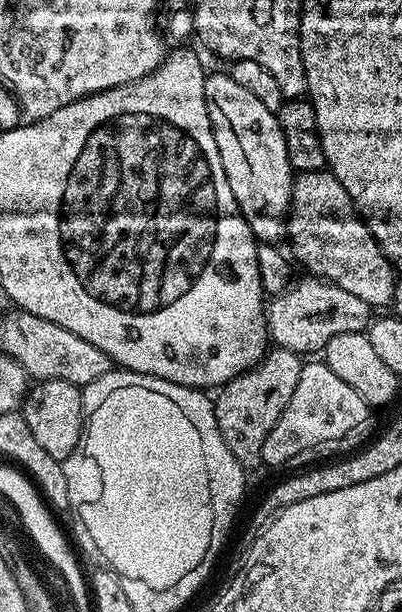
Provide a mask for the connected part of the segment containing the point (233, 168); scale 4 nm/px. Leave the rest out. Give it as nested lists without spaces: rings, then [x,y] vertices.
[[[227,72],[206,75],[205,104],[209,108],[213,140],[217,140],[221,168],[225,168],[225,180],[229,180],[241,216],[245,216],[260,243],[282,243],[287,233],[285,219],[291,208],[293,171],[276,111],[265,108],[261,100],[241,88]]]

